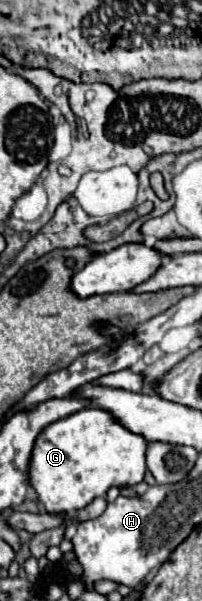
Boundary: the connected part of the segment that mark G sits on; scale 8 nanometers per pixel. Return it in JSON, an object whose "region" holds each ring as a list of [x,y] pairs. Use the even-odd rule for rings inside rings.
{"region":[[[83,408],[63,420],[49,424],[37,438],[33,448],[33,458],[29,466],[31,486],[39,494],[39,502],[45,504],[47,512],[77,512],[91,504],[95,498],[107,494],[109,488],[117,486],[135,486],[143,482],[145,476],[145,452],[147,440],[139,434],[133,434],[123,424],[119,424],[107,410],[101,408]]]}

